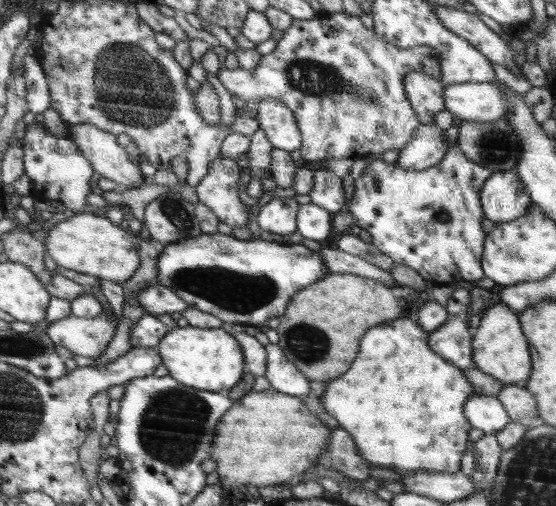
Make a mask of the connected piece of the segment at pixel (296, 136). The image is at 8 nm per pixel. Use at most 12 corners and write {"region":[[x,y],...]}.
{"region":[[281,100],[257,102],[257,122],[272,146],[303,145],[293,110]]}

